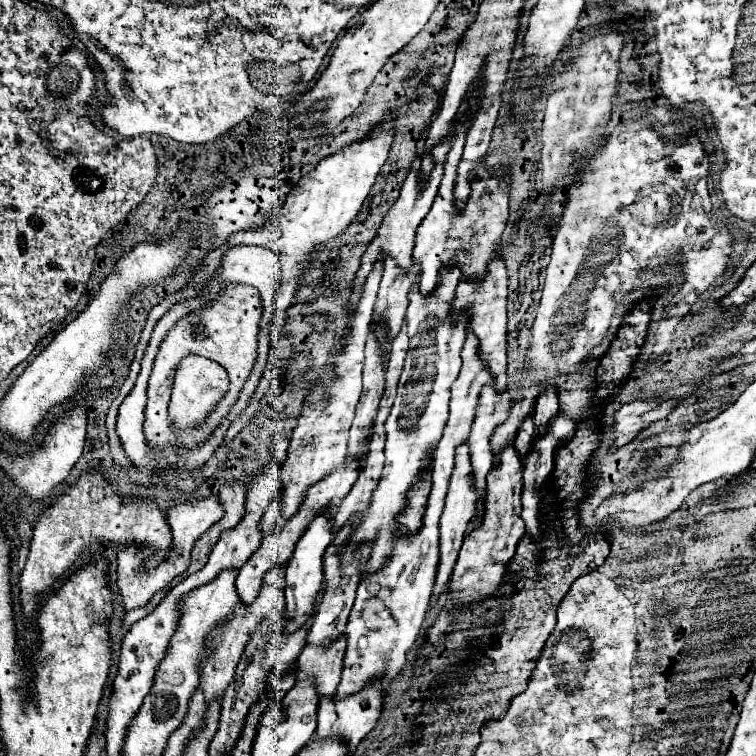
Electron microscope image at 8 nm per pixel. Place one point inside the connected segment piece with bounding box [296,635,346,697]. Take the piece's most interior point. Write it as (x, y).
(323, 663)

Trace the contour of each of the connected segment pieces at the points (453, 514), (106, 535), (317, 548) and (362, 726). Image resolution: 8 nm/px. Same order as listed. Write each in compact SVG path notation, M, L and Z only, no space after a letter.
M464 441L462 445L456 447L456 467L450 479L450 487L448 487L448 495L446 495L446 507L440 519L440 565L438 565L438 575L436 575L436 585L434 585L434 593L430 599L430 605L436 603L442 587L448 583L450 573L454 569L454 563L458 559L458 551L462 547L464 541L464 531L468 529L468 523L472 521L476 513L476 491L472 491L472 463L470 463L470 449L468 449L468 441Z
M100 469L82 473L74 485L68 485L66 491L44 509L34 525L28 561L20 577L20 599L26 619L32 621L32 613L36 609L34 595L52 589L58 579L64 579L76 567L76 559L84 557L82 551L90 551L94 543L98 543L100 547L114 545L116 549L120 549L126 543L134 541L156 549L156 555L148 559L148 569L156 567L164 559L164 555L168 555L170 527L158 503L154 499L118 495Z
M326 511L326 513L320 513L312 519L308 529L304 531L304 535L296 543L296 549L292 553L292 559L288 561L285 571L286 586L284 592L286 604L284 610L287 616L290 617L290 621L286 625L286 633L292 633L292 631L300 629L312 617L312 609L314 609L314 603L318 599L318 591L324 583L322 557L324 557L326 547L332 543L332 539L334 539L334 519Z
M368 687L368 691L360 691L360 695L352 695L352 699L342 699L342 701L334 701L334 699L322 699L318 705L318 729L316 729L316 737L324 739L324 737L344 737L348 743L350 753L358 747L358 743L362 741L362 737L366 733L370 733L380 717L382 711L382 699L380 699L380 687Z

